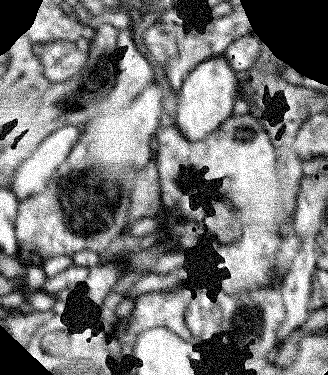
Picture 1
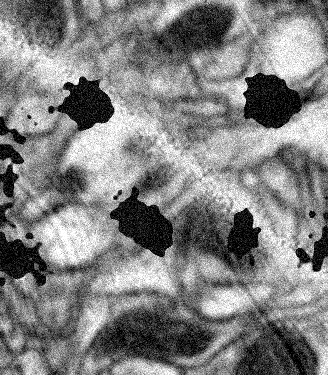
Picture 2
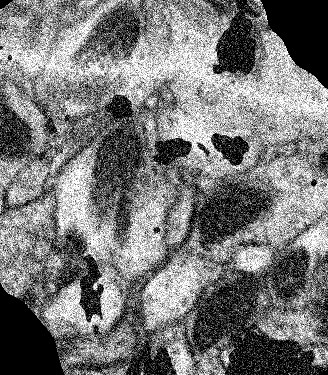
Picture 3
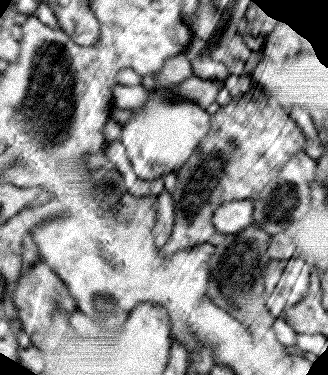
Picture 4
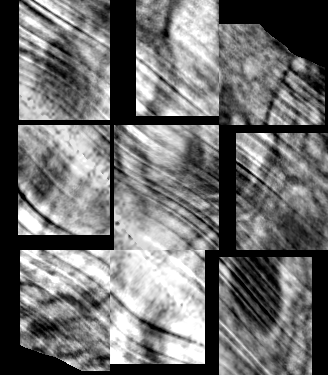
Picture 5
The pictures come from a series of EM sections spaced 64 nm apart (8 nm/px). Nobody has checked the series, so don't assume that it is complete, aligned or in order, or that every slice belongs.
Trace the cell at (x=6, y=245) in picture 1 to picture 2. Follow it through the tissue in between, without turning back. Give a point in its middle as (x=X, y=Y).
(x=305, y=293)

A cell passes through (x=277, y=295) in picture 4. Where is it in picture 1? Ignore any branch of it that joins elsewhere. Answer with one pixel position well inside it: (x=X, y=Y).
(x=62, y=60)

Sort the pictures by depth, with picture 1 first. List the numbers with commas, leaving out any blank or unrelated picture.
1, 2, 5, 3, 4

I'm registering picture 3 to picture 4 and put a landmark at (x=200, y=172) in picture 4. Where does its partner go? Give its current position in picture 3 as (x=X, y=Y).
(x=228, y=205)

